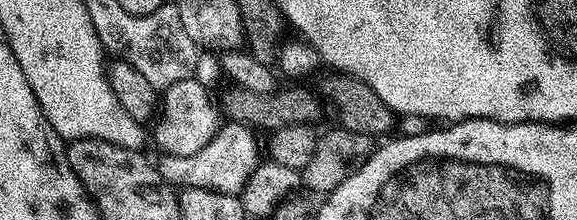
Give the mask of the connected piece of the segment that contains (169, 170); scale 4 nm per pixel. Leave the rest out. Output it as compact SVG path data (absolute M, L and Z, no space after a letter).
M224 122L214 137L197 153L189 157L177 157L176 155L164 156L158 160L157 166L161 177L176 189L184 187L201 187L225 193L226 195L238 196L243 190L245 181L253 173L253 169L260 162L261 147L255 144L256 132L252 128L233 123Z

